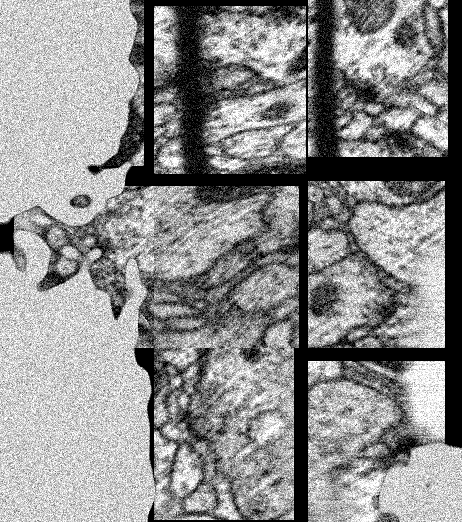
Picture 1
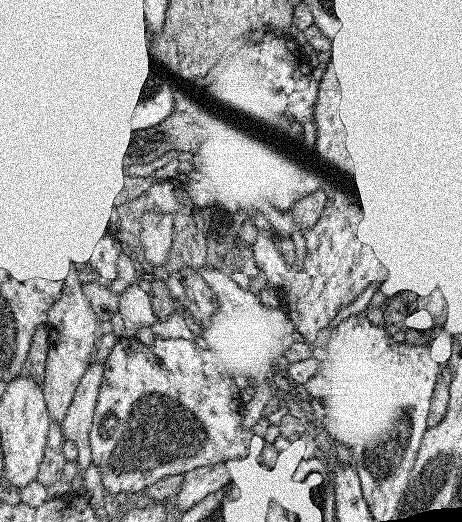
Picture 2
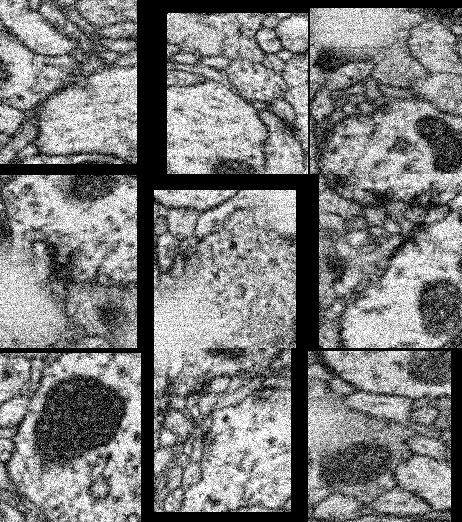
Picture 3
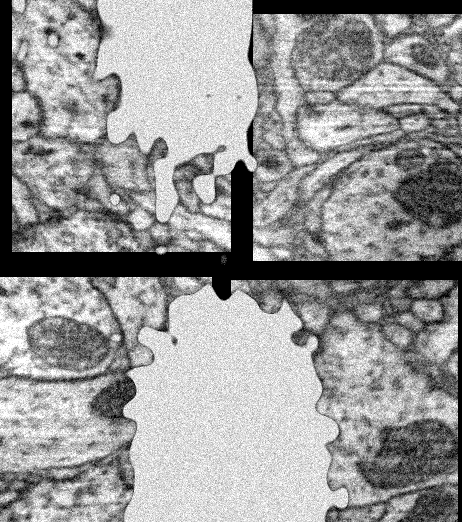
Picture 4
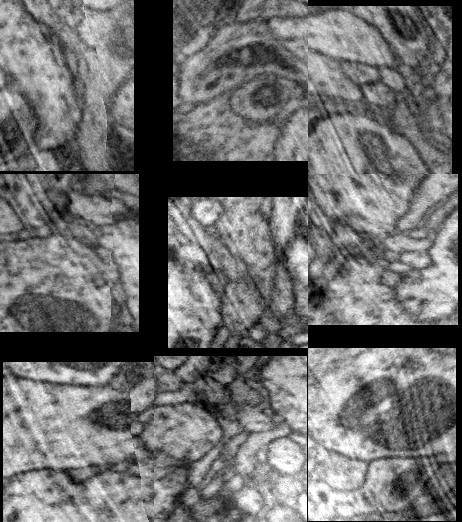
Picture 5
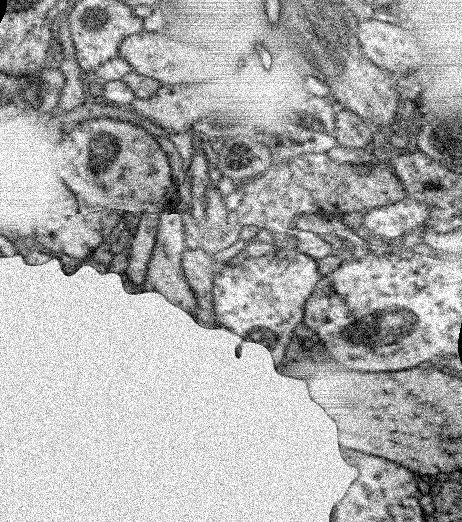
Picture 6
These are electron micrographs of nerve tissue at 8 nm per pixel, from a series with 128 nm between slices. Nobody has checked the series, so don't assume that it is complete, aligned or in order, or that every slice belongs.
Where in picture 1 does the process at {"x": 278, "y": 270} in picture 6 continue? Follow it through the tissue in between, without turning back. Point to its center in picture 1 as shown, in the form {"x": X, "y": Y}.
{"x": 187, "y": 476}

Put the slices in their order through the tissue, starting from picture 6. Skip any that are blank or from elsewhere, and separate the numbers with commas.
6, 5, 4, 2, 1, 3

